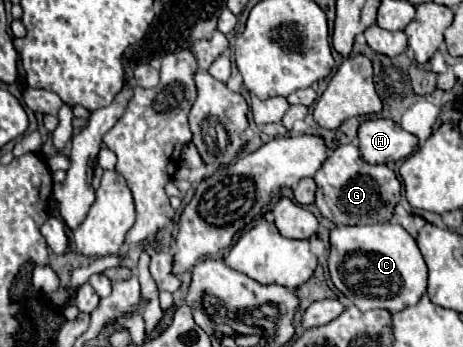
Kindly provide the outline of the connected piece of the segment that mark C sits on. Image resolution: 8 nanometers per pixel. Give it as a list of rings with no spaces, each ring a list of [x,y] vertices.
[[[398,224],[332,226],[328,270],[334,286],[360,310],[384,308],[390,312],[414,306],[426,292],[428,268],[416,240]]]

